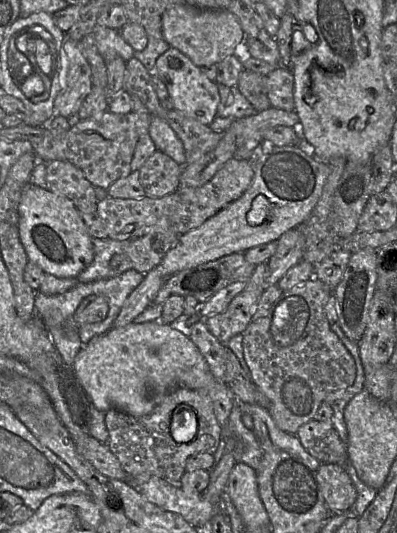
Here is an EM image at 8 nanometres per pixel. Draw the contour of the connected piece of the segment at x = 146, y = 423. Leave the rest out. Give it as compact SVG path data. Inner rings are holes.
M175 388L163 395L154 395L154 398L156 405L146 416L134 417L117 409L105 412L105 424L109 433L108 447L133 480L132 483L143 483L151 477L180 483L190 456L201 452L214 455L222 438L222 428L215 416L212 400L205 391ZM180 404L190 406L198 421L195 438L185 443L176 442L170 434L172 414Z

